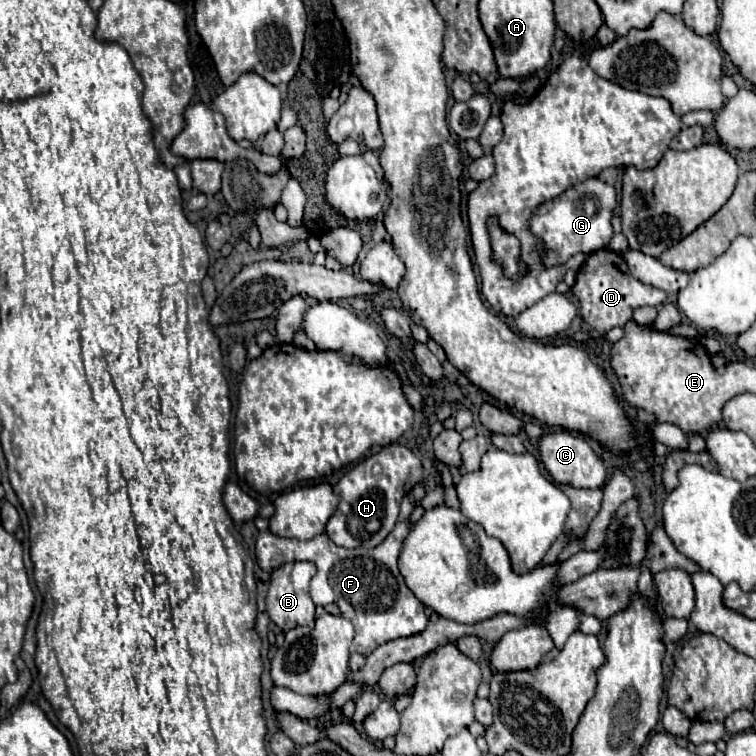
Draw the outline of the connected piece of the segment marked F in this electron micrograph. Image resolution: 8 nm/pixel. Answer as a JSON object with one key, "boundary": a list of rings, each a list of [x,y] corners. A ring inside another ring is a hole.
{"boundary":[[[405,497],[401,503],[401,515],[395,529],[387,535],[387,539],[377,545],[373,551],[365,549],[345,549],[337,547],[325,533],[309,539],[283,539],[273,535],[271,531],[259,533],[257,539],[257,563],[263,571],[273,571],[287,561],[309,561],[317,567],[315,577],[311,579],[311,599],[315,605],[335,603],[341,609],[341,615],[349,619],[355,627],[355,639],[351,643],[351,651],[357,651],[369,657],[379,645],[421,633],[427,625],[427,617],[423,613],[423,603],[407,589],[399,569],[397,557],[405,535],[409,533],[407,517],[413,509],[413,503]]]}

